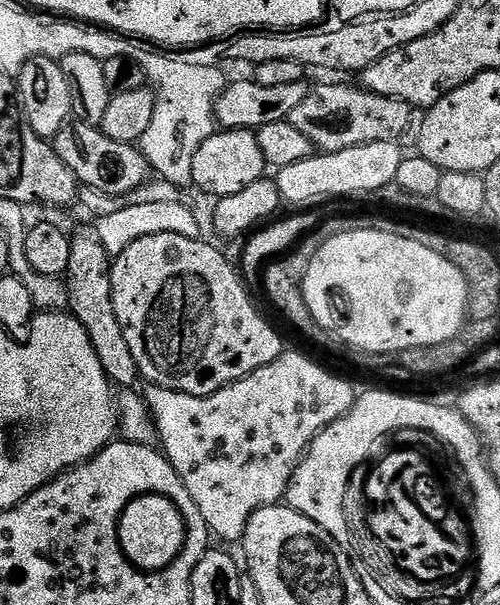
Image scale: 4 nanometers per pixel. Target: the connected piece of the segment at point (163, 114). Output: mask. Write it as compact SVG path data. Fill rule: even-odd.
M61 17L45 18L45 27L41 27L41 43L45 43L45 57L48 59L59 61L71 53L87 53L102 61L111 57L125 57L138 63L144 69L148 82L155 88L151 125L139 141L139 150L154 176L180 189L192 184L195 153L199 153L199 145L203 145L203 141L215 133L217 99L227 86L227 78L220 66L183 65L156 55L148 46L118 35L115 31L100 27L94 31L77 31L77 21L66 21Z

